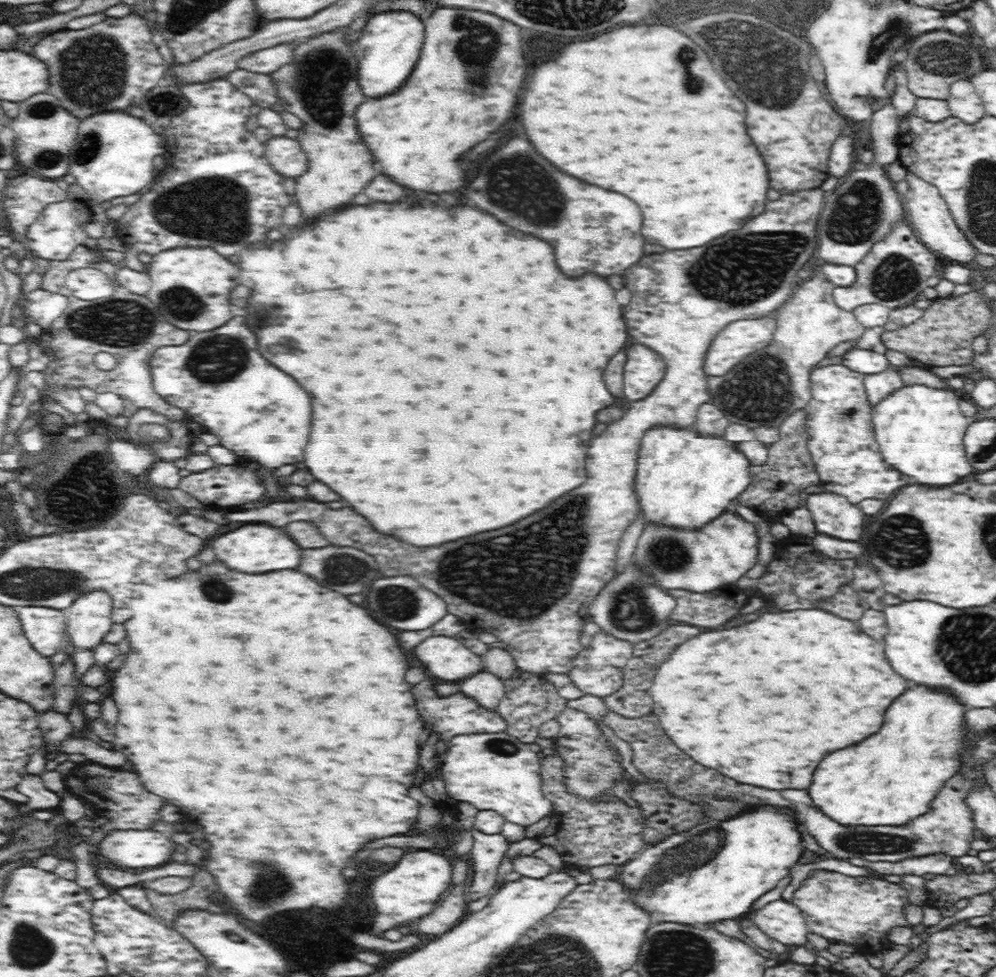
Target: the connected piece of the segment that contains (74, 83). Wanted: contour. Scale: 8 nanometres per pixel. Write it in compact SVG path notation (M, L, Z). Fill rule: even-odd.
M134 11L120 18L106 16L106 18L98 22L98 24L94 24L94 26L90 26L90 28L77 30L64 28L50 32L39 42L34 44L32 52L34 52L36 58L43 60L49 68L49 93L54 94L54 97L58 98L59 104L62 105L62 108L69 110L76 118L82 119L90 117L90 114L93 115L96 114L96 112L102 112L102 110L114 110L114 112L118 110L118 112L125 112L130 104L140 104L149 90L152 90L154 86L162 84L162 76L166 74L166 63L164 63L164 59L158 52L157 47L154 46L154 41L151 37L151 27L152 24L146 20L144 16L138 15L138 13L135 13Z

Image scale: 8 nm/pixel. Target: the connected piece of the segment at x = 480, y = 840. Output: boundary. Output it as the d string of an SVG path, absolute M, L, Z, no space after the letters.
M473 830L472 836L474 842L468 857L474 862L474 878L464 892L464 898L468 901L486 898L496 888L498 869L513 843L502 833L484 834L479 830Z

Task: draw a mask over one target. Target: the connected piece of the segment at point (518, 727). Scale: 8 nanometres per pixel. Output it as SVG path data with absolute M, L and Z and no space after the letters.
M534 675L528 676L520 684L518 684L519 678L517 676L514 676L510 681L504 681L507 690L504 698L498 702L497 711L507 722L506 733L530 746L539 736L538 727L545 721L555 719L556 714L567 707L567 700L558 694L553 683L546 679L538 680Z

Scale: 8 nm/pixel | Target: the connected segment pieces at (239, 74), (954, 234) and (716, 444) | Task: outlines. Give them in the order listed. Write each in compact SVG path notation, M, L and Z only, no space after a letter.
M236 69L228 72L224 78L256 102L264 102L264 104L276 102L277 87L270 75Z
M908 169L904 180L908 183L908 192L904 195L905 212L907 224L915 232L915 235L927 246L932 253L942 258L956 261L956 263L969 263L975 260L977 254L976 247L968 241L965 234L958 228L954 217L949 211L947 202L942 198L939 190L929 182L922 180L919 176L911 173Z
M658 425L642 437L640 454L636 459L636 494L648 522L660 522L680 529L702 529L706 522L725 512L730 500L742 494L751 483L751 464L736 443L719 436L703 436L688 426L678 429L671 425Z

